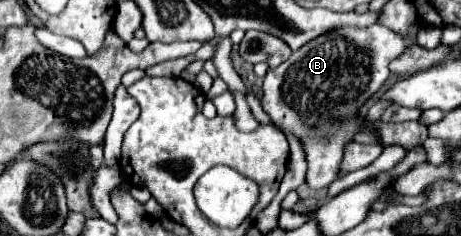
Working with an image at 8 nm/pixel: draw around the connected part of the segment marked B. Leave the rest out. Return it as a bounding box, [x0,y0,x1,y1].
[263,23,421,189]

